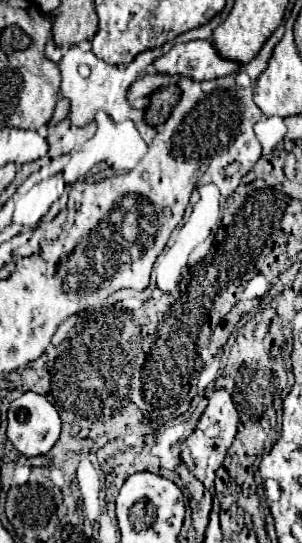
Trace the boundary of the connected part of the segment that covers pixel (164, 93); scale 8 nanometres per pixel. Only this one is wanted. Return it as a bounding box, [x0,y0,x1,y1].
[144,87,180,125]

